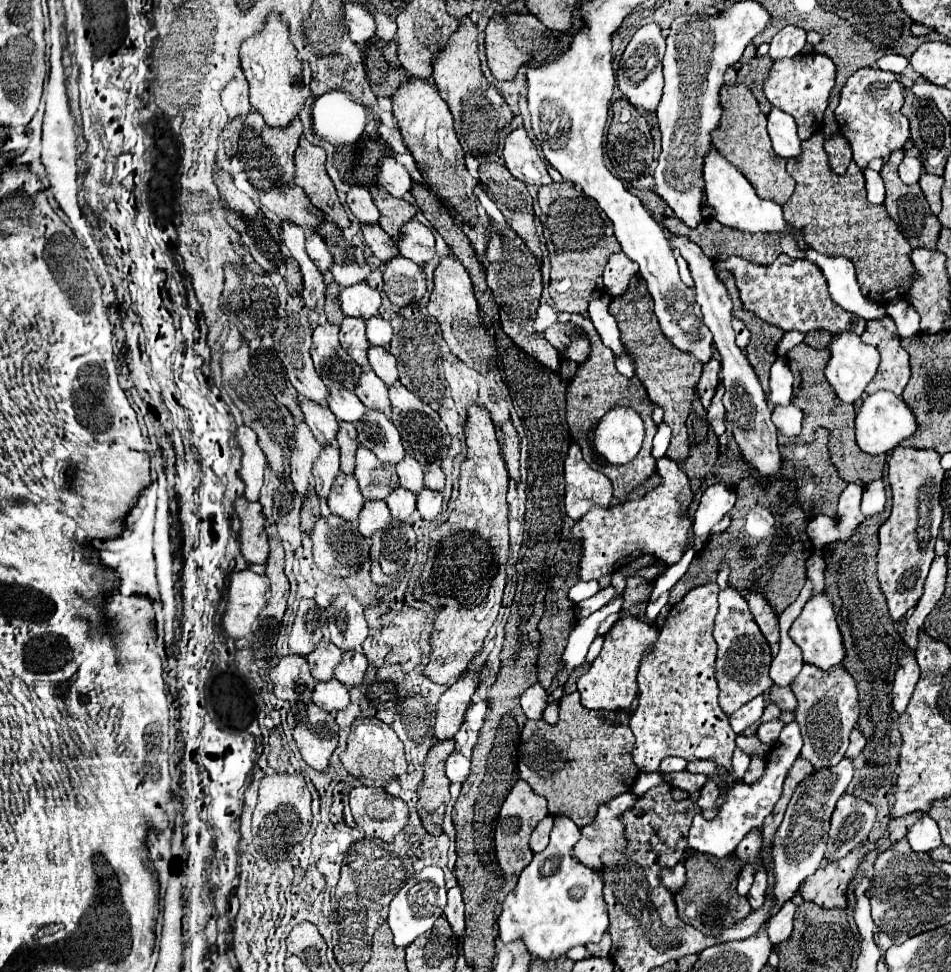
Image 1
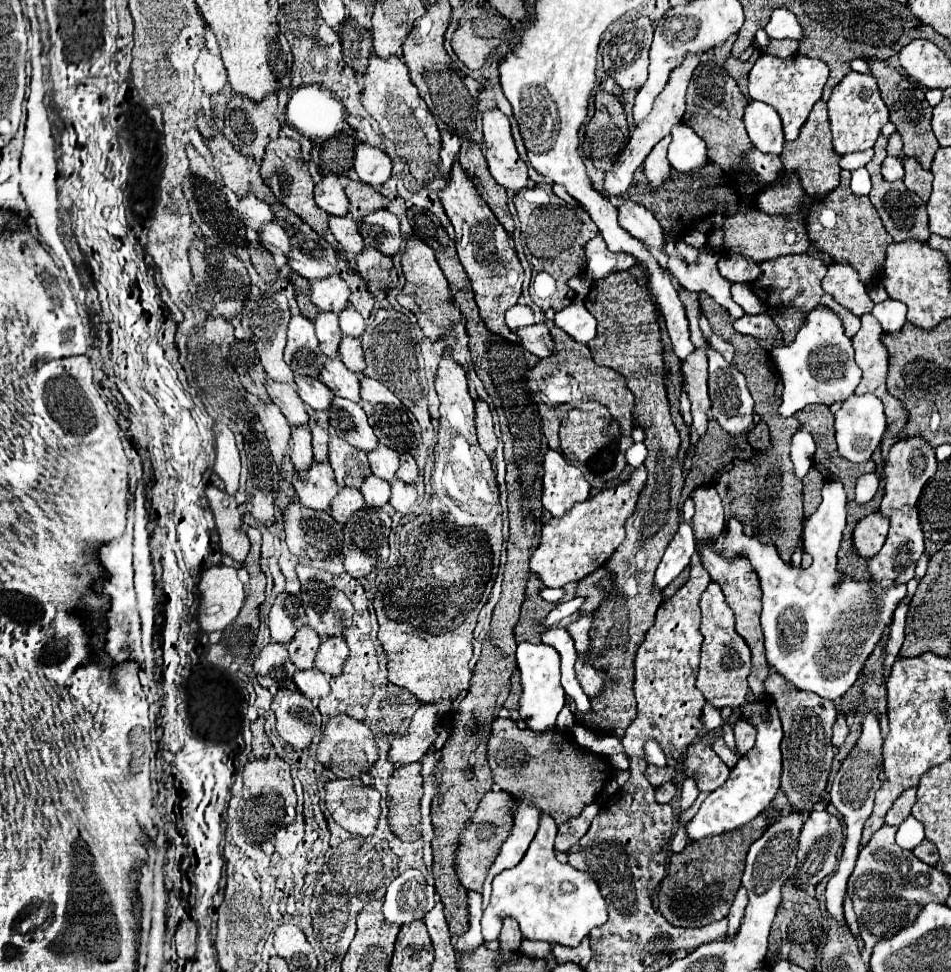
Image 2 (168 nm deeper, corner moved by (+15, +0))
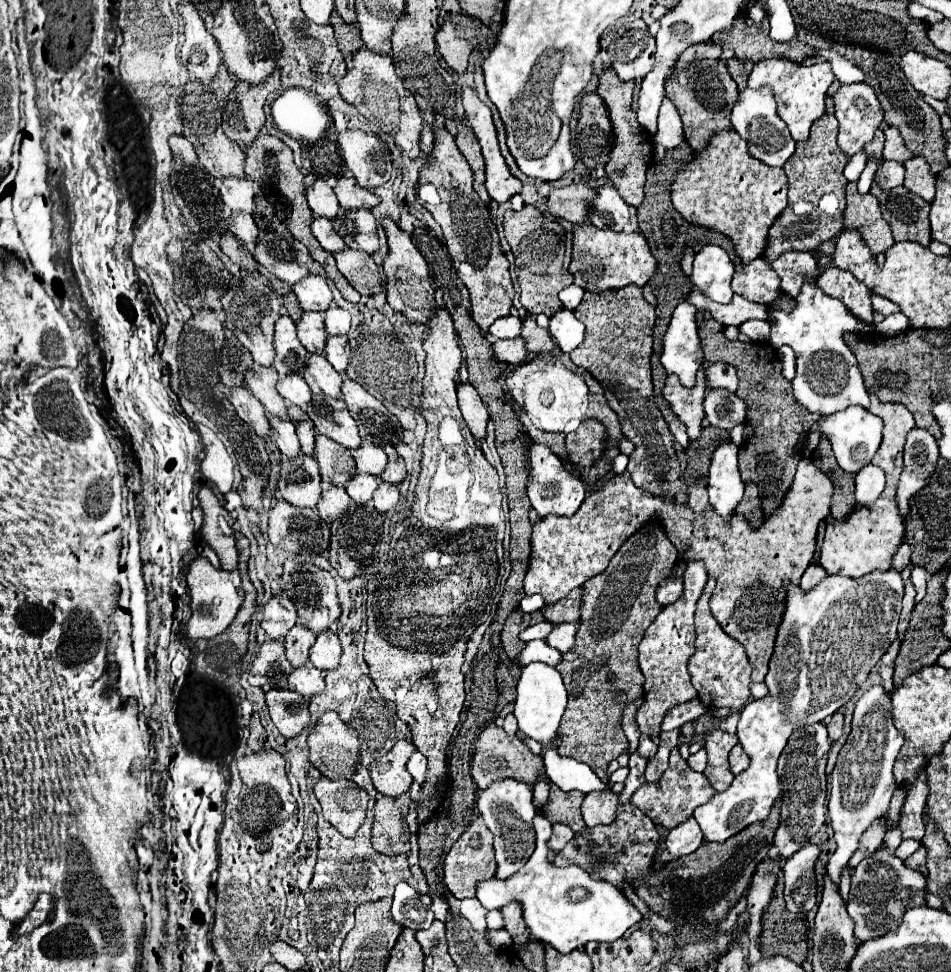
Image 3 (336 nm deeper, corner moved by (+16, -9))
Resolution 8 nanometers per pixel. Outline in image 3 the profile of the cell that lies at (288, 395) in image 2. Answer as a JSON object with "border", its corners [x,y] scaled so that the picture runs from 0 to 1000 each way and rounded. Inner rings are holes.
{"border":[[[267,374],[263,381],[257,383],[257,397],[275,414],[275,418],[288,426],[301,430],[301,416],[299,409],[290,403],[292,383],[286,377]]]}

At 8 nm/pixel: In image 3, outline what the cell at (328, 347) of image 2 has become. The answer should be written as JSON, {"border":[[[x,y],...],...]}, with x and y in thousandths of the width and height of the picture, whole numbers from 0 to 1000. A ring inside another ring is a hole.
{"border":[[[320,321],[315,331],[311,331],[313,350],[324,362],[341,364],[341,348],[345,346],[341,340],[341,325],[336,321]]]}

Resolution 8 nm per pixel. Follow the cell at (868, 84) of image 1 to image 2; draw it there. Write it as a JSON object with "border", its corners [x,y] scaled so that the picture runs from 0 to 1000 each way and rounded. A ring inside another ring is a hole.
{"border":[[[895,73],[880,90],[876,90],[876,96],[870,104],[870,112],[876,137],[876,153],[882,159],[916,153],[922,141],[926,139],[928,129],[935,127],[935,112],[924,98],[922,81],[918,77],[905,77]]]}

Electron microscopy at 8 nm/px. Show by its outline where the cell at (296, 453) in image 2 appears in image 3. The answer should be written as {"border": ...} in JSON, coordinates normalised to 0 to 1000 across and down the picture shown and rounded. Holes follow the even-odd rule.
{"border":[[[280,426],[282,434],[284,434],[284,440],[286,440],[286,451],[290,455],[290,459],[294,461],[294,465],[303,471],[315,467],[315,455],[313,455],[313,449],[311,449],[311,440],[305,432],[301,430],[292,430],[292,428],[286,428],[286,426]]]}

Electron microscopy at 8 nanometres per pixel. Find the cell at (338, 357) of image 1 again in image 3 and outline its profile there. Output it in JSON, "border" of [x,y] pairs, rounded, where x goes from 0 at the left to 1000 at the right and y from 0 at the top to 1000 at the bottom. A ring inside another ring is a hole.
{"border":[[[297,321],[288,335],[288,360],[288,379],[294,387],[318,385],[324,362],[320,360],[320,356],[315,356],[315,350],[311,348],[311,333],[301,321]]]}

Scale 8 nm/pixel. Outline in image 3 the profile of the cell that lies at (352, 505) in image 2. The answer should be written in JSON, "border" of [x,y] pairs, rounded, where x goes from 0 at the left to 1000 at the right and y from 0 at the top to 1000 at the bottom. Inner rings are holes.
{"border":[[[347,500],[345,504],[339,506],[339,512],[336,516],[332,519],[334,523],[334,529],[341,537],[349,537],[353,535],[362,525],[366,525],[366,519],[368,519],[368,512],[364,508],[364,504],[360,500]]]}

